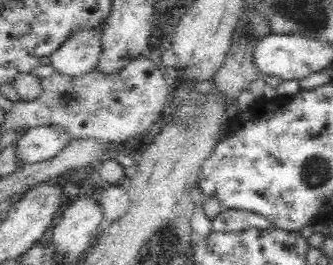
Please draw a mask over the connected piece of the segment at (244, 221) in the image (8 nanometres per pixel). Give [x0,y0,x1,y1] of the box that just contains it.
[212,210,274,233]

